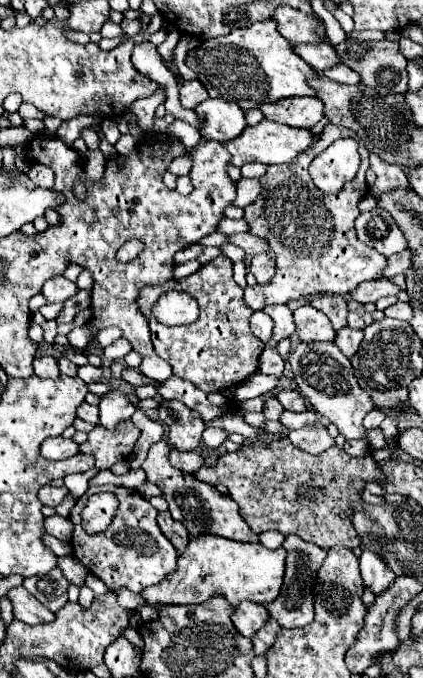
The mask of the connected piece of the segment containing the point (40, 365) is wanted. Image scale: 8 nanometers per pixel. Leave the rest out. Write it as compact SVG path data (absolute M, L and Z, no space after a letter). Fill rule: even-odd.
M36 357L34 359L34 373L38 377L50 377L50 379L56 379L60 375L60 369L58 369L58 361L54 357Z

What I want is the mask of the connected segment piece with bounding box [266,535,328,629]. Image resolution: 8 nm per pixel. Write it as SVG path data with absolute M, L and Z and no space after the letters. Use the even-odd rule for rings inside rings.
M288 535L282 543L282 547L288 551L286 557L286 575L284 585L276 601L266 605L268 613L280 623L280 627L306 627L314 621L314 585L316 585L316 573L322 567L326 559L326 549L300 539L298 535Z

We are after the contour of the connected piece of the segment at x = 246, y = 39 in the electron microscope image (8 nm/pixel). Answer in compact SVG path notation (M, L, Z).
M274 19L252 23L234 29L230 35L202 41L200 47L188 53L186 65L194 69L196 79L206 85L210 97L234 99L242 109L262 107L264 103L274 103L282 97L314 95L314 89L306 81L318 75L314 67L296 55L294 45L278 33Z

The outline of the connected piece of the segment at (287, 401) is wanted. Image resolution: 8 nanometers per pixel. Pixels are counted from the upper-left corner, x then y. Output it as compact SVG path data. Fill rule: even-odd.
M294 389L280 391L276 399L284 405L284 409L286 409L286 411L296 411L296 413L306 411L306 399L304 399L298 391L294 391Z

